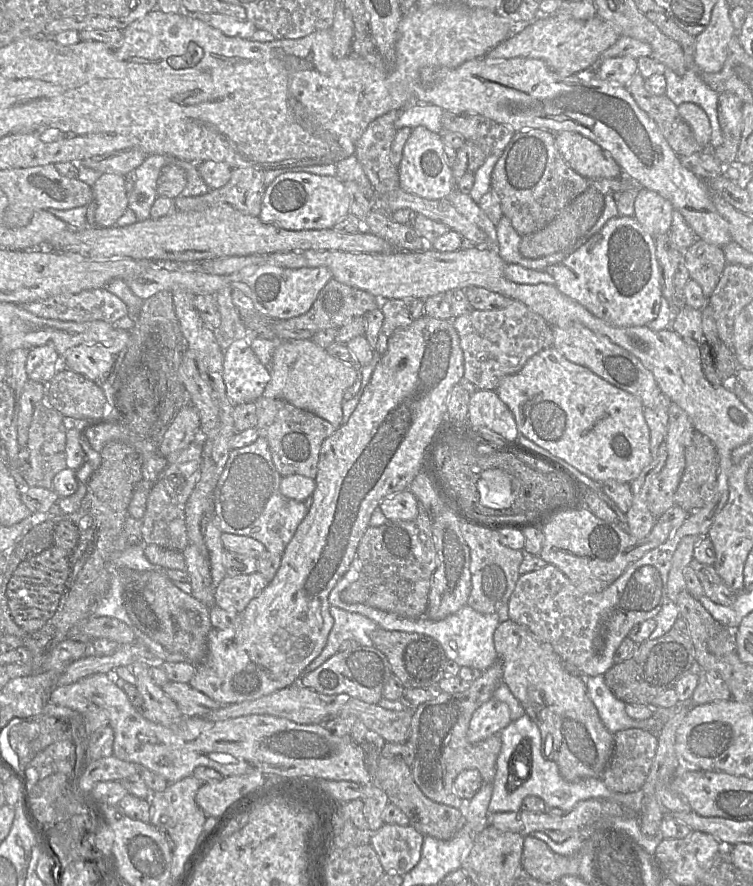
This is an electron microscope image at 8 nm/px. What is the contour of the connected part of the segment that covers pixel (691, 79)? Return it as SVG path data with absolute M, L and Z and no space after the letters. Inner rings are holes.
M670 68L665 69L665 95L678 107L683 103L694 103L707 114L711 125L709 149L714 150L723 142L722 130L718 120L719 94L708 87L695 70L687 69L682 76L677 75Z

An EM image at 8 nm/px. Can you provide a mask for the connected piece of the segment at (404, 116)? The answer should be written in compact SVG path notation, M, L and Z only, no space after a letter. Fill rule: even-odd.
M413 103L403 109L395 122L396 130L404 127L414 129L424 126L434 133L441 134L443 127L441 118L443 109L428 103Z

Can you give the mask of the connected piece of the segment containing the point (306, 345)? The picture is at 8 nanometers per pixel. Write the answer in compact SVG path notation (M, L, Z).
M312 339L279 340L270 364L271 379L263 397L285 400L327 420L334 427L342 425L343 394L357 379L357 372L335 359Z

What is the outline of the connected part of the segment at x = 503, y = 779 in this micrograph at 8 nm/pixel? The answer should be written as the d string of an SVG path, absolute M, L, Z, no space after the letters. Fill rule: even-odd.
M526 714L511 721L499 734L502 747L496 761L496 773L492 781L493 792L487 808L488 815L498 812L519 811L522 809L523 800L531 795L540 797L547 808L558 807L565 813L571 811L581 801L593 798L604 799L619 804L627 813L626 816L612 818L615 826L630 835L649 854L654 854L662 835L659 833L656 836L647 836L640 829L639 820L644 798L642 789L621 793L609 790L601 778L584 778L576 782L564 780L559 772L558 765L543 753L540 728ZM516 779L519 784L510 789L510 785L516 782Z

